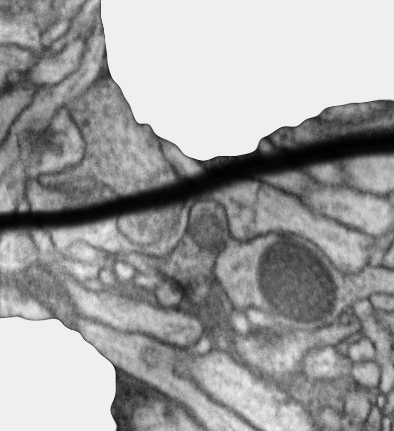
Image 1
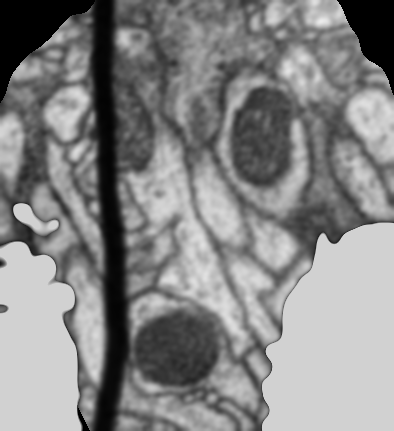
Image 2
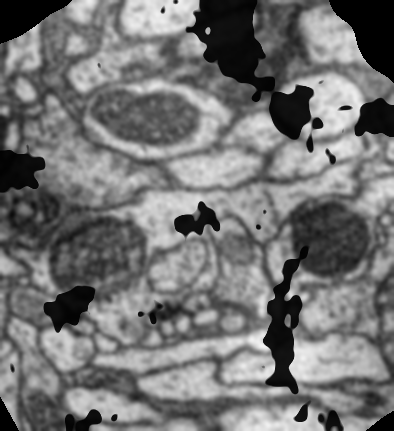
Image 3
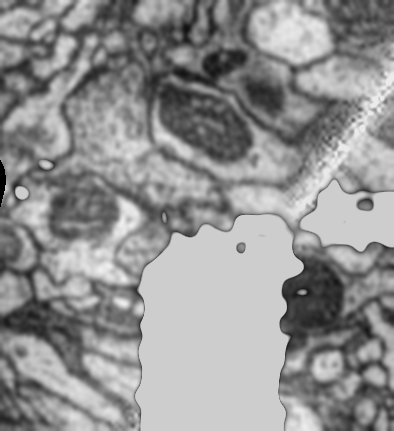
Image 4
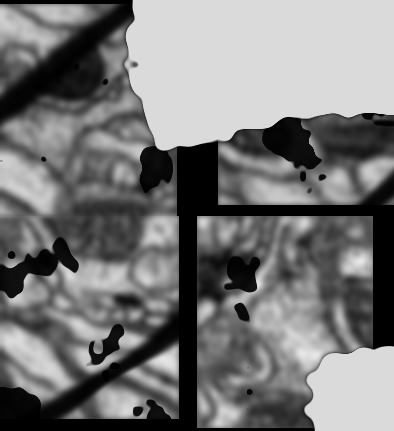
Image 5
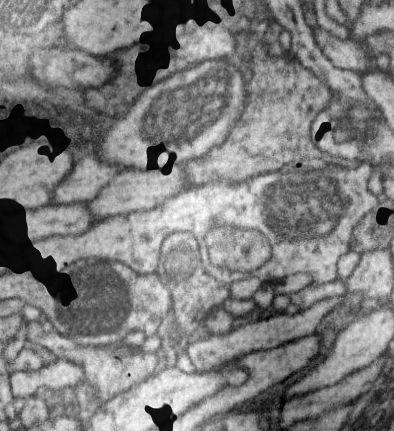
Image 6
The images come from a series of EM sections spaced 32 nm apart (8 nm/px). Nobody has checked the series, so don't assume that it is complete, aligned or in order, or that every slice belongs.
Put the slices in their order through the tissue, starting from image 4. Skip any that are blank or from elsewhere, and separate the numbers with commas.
4, 1, 6, 5, 3, 2

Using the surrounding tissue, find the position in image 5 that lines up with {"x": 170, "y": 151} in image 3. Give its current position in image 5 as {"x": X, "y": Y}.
{"x": 244, "y": 158}

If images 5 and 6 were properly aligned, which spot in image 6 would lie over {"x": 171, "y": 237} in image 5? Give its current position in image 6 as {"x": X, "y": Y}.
{"x": 228, "y": 219}

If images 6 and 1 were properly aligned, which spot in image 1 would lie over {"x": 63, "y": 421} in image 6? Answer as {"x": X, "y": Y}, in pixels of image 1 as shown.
{"x": 328, "y": 411}

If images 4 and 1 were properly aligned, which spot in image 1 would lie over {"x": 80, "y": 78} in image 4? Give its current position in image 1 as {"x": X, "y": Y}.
{"x": 90, "y": 84}

